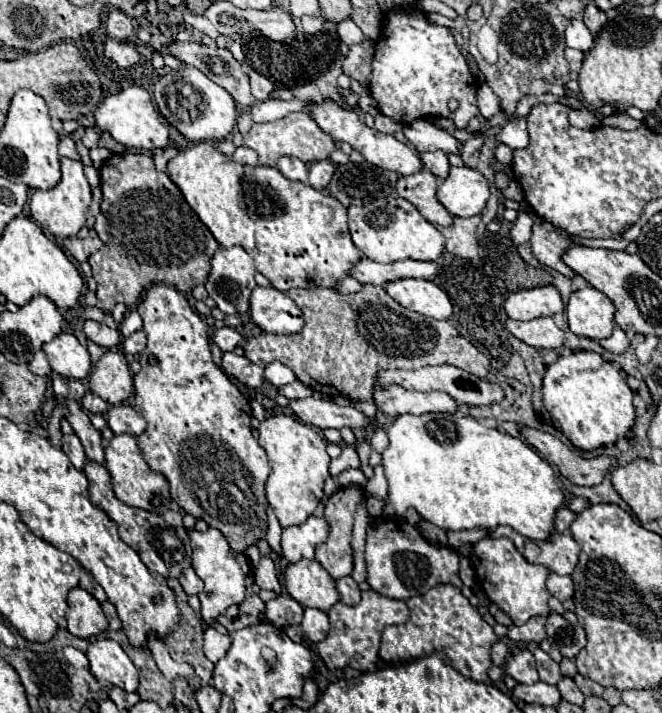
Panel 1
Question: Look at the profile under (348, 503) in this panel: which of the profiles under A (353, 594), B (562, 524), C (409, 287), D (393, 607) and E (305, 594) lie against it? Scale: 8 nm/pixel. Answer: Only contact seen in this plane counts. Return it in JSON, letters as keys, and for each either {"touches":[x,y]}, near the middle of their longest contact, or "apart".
{"A":{"touches":[342,576]},"B":"apart","C":"apart","D":"apart","E":{"touches":[324,568]}}

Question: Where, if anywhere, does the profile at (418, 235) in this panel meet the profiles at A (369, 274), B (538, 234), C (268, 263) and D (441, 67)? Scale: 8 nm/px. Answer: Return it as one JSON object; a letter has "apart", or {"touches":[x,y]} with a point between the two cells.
{"A":{"touches":[397,260]},"B":"apart","C":{"touches":[350,234]},"D":"apart"}

